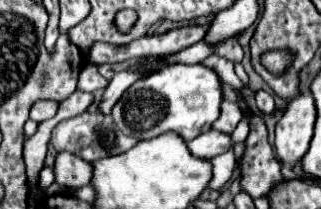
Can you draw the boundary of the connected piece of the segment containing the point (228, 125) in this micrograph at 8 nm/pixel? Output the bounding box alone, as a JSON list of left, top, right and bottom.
[211,102,243,134]

